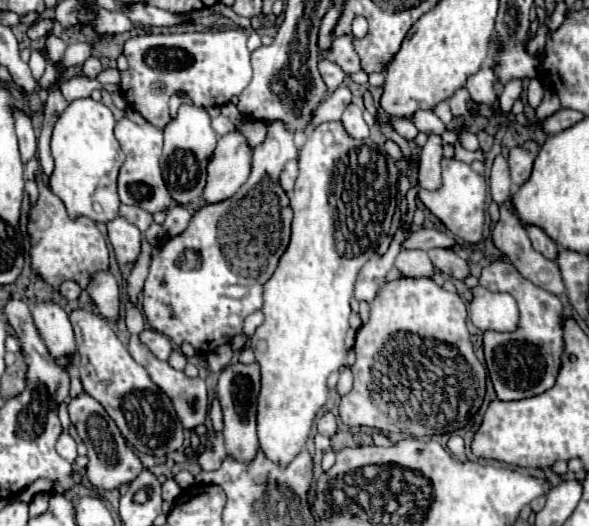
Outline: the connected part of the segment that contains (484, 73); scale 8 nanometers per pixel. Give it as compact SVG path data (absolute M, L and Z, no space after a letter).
M482 66L474 76L468 78L466 90L470 92L474 102L480 104L494 104L496 102L496 92L494 92L494 82L496 76L490 66Z

